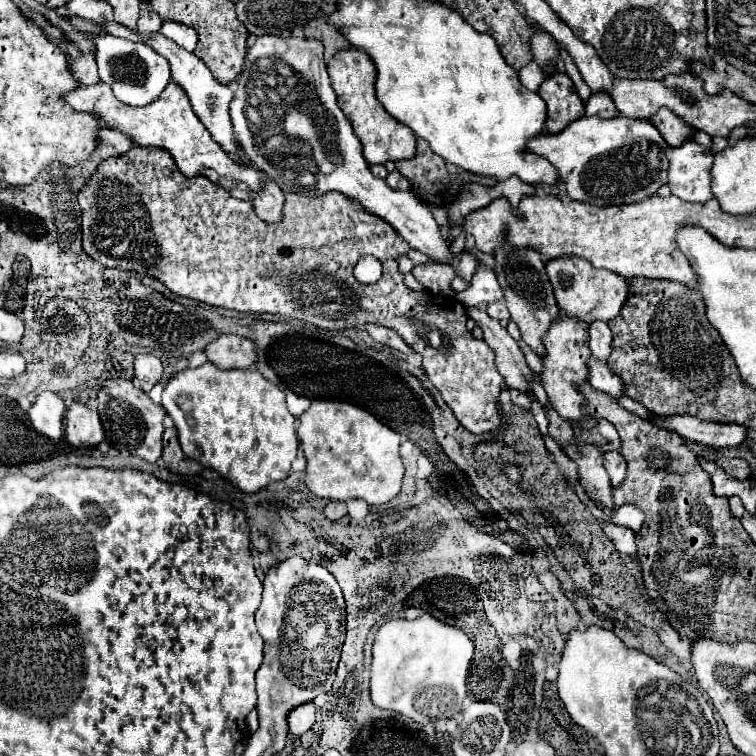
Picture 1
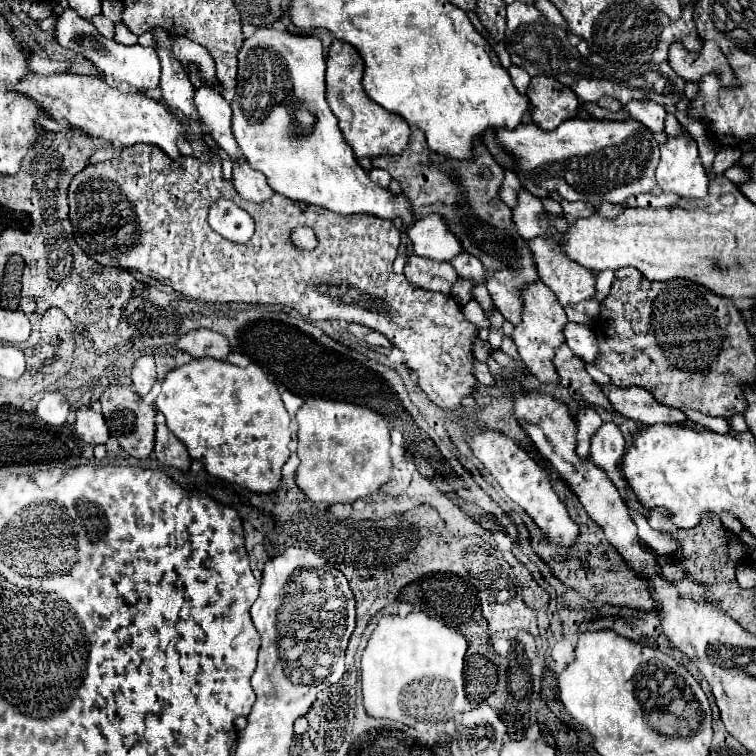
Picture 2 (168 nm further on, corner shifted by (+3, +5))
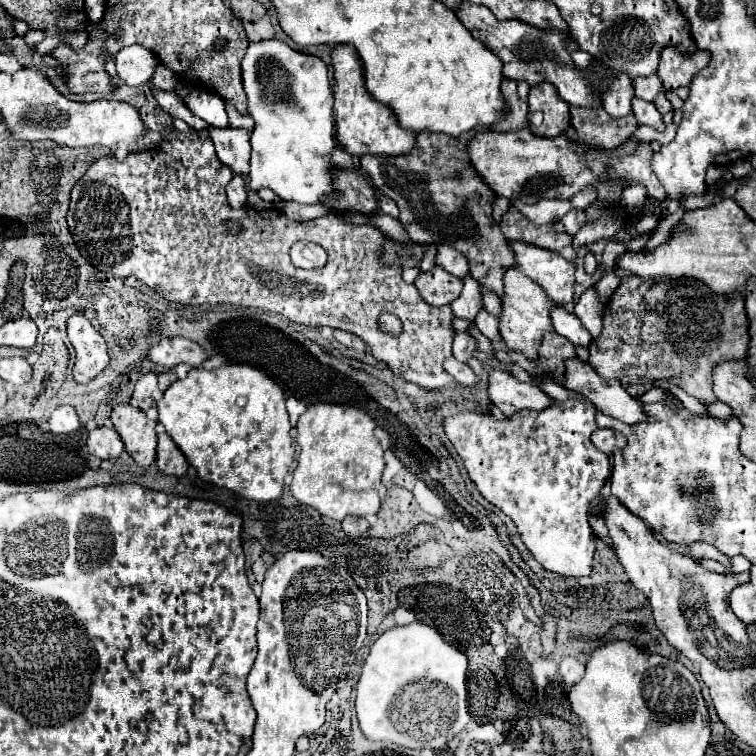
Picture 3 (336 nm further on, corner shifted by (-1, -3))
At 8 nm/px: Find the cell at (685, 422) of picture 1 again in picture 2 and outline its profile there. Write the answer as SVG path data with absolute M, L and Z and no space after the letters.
M610 384L610 386L602 386L602 390L604 390L604 394L608 396L608 400L612 402L614 410L616 410L618 414L622 414L624 418L642 422L644 426L654 426L654 424L680 424L680 426L698 428L698 426L694 426L694 422L686 420L686 414L684 414L682 410L658 404L648 390L642 390L642 388L618 388L618 386L612 386L612 384Z

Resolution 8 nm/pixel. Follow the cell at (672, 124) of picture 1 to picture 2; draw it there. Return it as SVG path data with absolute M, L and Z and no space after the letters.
M630 102L626 106L630 116L644 126L648 126L652 132L664 132L664 118L666 118L666 108L658 106L658 102Z

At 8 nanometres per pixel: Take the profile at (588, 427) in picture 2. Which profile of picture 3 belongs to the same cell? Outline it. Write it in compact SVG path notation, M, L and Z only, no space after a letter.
M582 398L554 402L538 412L522 410L506 420L496 420L488 414L474 412L458 412L444 420L446 436L454 444L458 456L462 458L464 468L475 483L476 490L516 524L520 540L526 544L532 558L544 570L560 576L586 576L590 574L594 562L596 536L590 526L590 516L594 512L604 514L606 506L602 498L602 488L606 486L612 474L610 458L590 442L590 434L596 428L596 408L594 404Z

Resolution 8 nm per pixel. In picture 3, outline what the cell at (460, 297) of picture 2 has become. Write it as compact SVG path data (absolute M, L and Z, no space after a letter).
M466 274L462 278L464 282L464 290L462 294L450 304L452 306L452 312L456 318L466 318L466 320L474 320L476 314L482 310L482 296L480 296L480 284L470 276Z

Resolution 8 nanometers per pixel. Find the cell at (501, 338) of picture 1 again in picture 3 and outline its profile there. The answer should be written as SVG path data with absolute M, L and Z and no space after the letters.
M456 332L452 342L452 354L460 362L468 362L472 358L472 352L476 350L476 340L468 332Z

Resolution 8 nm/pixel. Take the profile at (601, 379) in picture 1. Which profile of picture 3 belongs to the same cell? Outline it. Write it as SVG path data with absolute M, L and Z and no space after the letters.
M552 306L550 314L552 314L552 326L560 336L568 338L574 346L578 346L578 344L580 346L590 346L592 336L574 312L566 312L560 306Z

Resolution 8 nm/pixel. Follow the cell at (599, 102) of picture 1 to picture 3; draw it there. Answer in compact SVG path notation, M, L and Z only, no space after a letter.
M620 74L618 80L612 80L612 84L606 88L606 92L602 92L602 106L610 116L622 118L622 116L630 114L632 98L634 98L632 78L628 74Z

